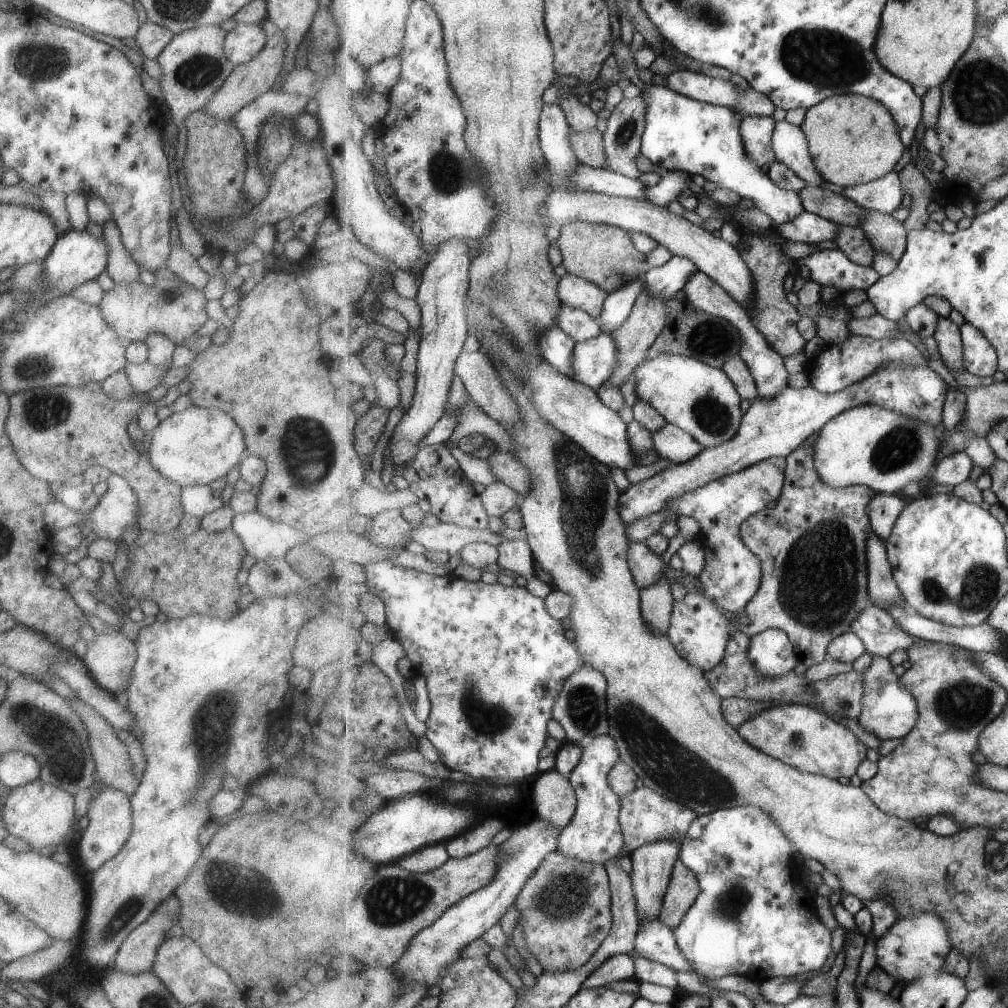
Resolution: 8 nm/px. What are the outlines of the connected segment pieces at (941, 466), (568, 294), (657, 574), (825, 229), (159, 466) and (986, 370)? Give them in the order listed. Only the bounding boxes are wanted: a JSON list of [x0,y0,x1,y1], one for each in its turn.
[[932,451,975,488],[560,272,608,319],[629,541,668,591],[771,210,840,245],[148,406,245,488],[963,322,1000,377]]

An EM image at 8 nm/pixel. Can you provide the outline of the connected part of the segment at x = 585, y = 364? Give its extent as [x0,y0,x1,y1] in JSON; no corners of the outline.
[573,332,619,390]

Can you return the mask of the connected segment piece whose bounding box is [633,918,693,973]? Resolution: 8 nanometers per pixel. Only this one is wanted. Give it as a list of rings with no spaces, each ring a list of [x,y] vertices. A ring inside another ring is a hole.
[[[659,918],[641,920],[639,932],[635,936],[633,952],[675,971],[693,973],[691,962],[685,958],[685,954],[677,946],[673,930]]]

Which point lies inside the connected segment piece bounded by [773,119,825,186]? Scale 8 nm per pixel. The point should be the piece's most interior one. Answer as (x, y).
(790, 143)

